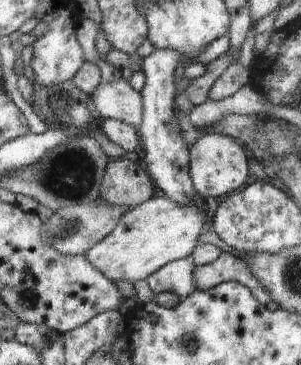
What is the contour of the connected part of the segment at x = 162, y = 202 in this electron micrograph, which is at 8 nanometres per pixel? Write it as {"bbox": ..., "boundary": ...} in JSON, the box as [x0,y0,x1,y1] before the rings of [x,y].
{"bbox":[84,196,209,284],"boundary":[[[165,196],[149,197],[148,200],[141,202],[138,206],[129,208],[121,216],[113,231],[92,248],[89,248],[84,256],[93,268],[105,276],[106,280],[111,282],[113,280],[125,280],[132,284],[135,280],[144,280],[165,264],[189,256],[197,245],[198,236],[206,230],[205,226],[207,225],[205,223],[209,218],[205,205],[199,198],[193,200],[193,205],[181,205],[172,202]]]}

